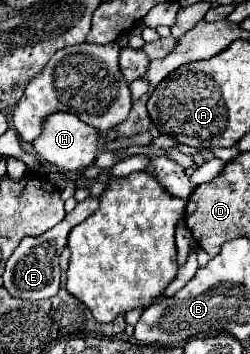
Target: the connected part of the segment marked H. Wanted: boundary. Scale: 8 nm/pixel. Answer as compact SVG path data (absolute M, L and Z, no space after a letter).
M52 113L52 117L48 117L48 121L44 123L40 137L36 137L36 141L32 141L32 145L44 161L56 165L58 169L78 171L78 169L84 169L94 163L94 159L98 155L98 133L94 127L82 123L72 113Z

